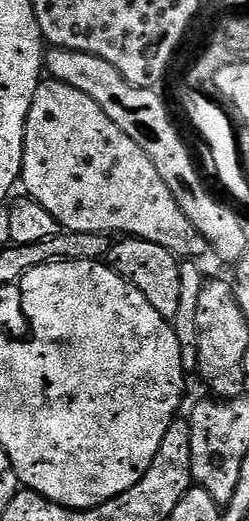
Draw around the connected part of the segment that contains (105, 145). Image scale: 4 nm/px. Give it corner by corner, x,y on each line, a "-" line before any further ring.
46,80
41,83
32,100
32,108
26,117
26,135
24,136
24,156
22,157
21,189
36,204
48,208
52,216
62,225
63,231
92,232
107,236
129,236
152,240
152,244
160,244
168,248
179,260
201,259
208,247
202,233
188,220
176,204
176,196
156,172
156,164
84,92
72,88
66,82

